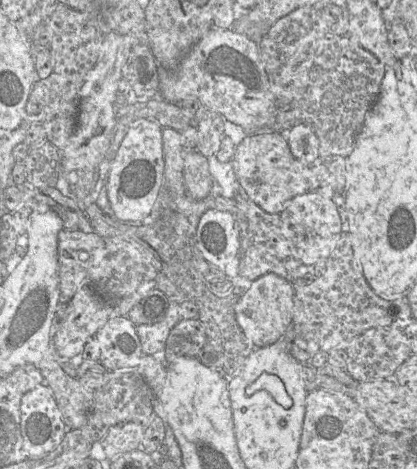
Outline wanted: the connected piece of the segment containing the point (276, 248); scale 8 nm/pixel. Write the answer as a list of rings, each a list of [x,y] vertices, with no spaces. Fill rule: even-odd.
[[[239,189],[239,195],[246,203],[246,233],[239,247],[239,279],[254,281],[267,273],[274,273],[289,282],[298,279],[298,269],[303,263],[292,254],[291,246],[281,231],[279,215],[263,211],[242,189]]]

